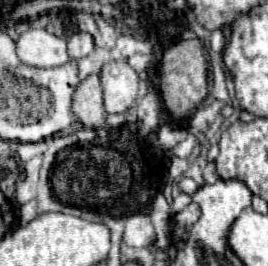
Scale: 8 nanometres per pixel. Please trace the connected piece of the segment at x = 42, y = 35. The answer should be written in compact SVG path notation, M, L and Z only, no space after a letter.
M30 29L20 35L16 53L22 63L32 67L58 67L70 61L66 39L60 39L46 29Z

